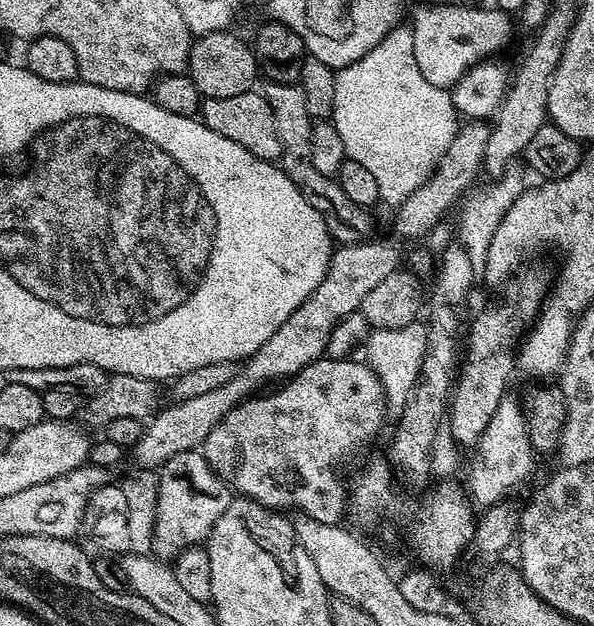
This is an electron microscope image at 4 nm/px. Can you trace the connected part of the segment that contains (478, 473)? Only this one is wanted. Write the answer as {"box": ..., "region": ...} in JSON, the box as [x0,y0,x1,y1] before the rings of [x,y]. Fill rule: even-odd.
{"box":[464,394,536,510],"region":[[[508,394],[496,406],[496,414],[492,414],[492,422],[484,430],[473,449],[474,461],[470,464],[470,477],[464,480],[468,496],[479,509],[485,510],[496,503],[505,501],[526,480],[526,475],[534,468],[536,449],[530,443],[530,426],[523,405],[513,400]]]}

